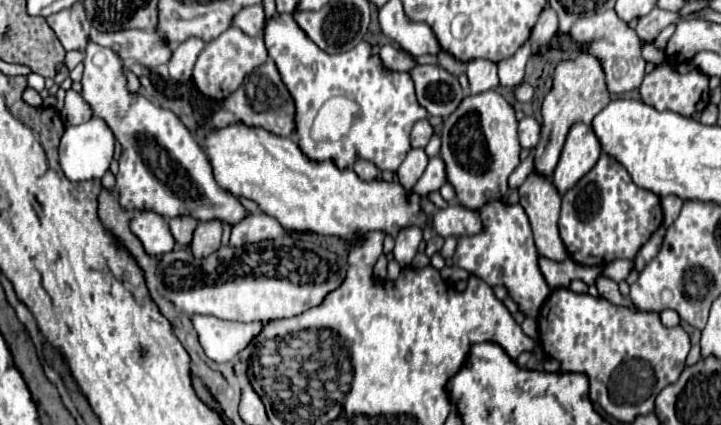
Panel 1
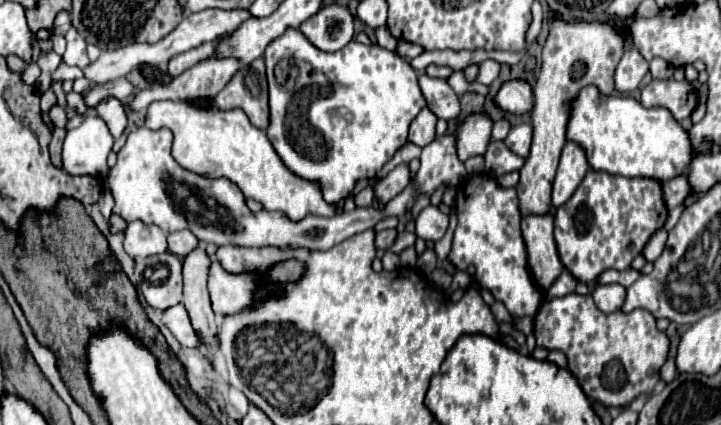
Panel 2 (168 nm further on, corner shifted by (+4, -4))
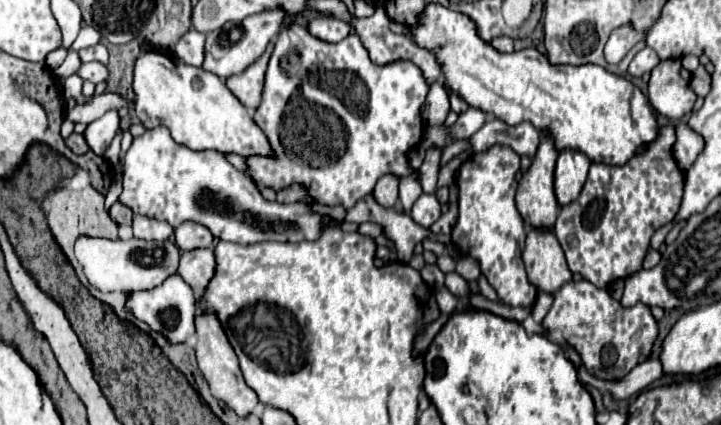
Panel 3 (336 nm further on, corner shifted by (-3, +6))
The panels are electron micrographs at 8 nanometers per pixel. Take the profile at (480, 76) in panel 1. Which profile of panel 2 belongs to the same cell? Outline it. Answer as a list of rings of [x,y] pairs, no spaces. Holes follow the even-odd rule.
[[[485,60],[479,64],[479,74],[477,74],[475,82],[489,86],[497,76],[499,76],[499,64],[495,60]]]

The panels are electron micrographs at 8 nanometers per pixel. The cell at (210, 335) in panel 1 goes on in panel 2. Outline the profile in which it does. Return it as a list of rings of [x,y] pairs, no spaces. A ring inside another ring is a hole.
[[[177,304],[177,306],[171,306],[169,310],[165,310],[163,320],[165,320],[169,330],[175,334],[175,338],[183,346],[187,346],[187,348],[201,348],[201,350],[205,348],[203,346],[203,338],[193,328],[191,318],[187,316],[187,310],[185,310],[183,304]]]

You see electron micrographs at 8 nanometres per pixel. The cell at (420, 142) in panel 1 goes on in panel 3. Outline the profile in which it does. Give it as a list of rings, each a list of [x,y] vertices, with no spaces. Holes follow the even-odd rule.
[[[434,82],[430,86],[426,104],[422,106],[422,118],[428,126],[442,126],[446,116],[450,112],[450,102],[448,102],[448,92],[440,82]]]

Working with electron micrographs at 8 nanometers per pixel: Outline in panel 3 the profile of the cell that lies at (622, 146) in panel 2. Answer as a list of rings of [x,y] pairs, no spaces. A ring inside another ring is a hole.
[[[426,4],[418,22],[410,26],[410,38],[416,46],[434,54],[436,62],[444,74],[444,88],[458,94],[470,106],[480,108],[482,112],[490,112],[496,118],[504,120],[510,126],[530,122],[540,132],[548,132],[556,150],[578,150],[584,152],[590,162],[602,162],[610,166],[626,164],[636,148],[642,144],[650,144],[658,136],[658,122],[648,104],[648,98],[636,88],[630,80],[606,72],[596,64],[552,64],[542,52],[536,48],[524,48],[518,52],[498,52],[490,42],[484,42],[478,36],[476,24],[470,16],[462,12],[448,10],[442,4]],[[562,118],[574,118],[574,130],[562,130]]]

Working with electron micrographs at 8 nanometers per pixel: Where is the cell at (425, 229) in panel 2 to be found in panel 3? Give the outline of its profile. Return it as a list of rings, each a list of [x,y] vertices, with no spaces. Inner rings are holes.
[[[420,194],[410,210],[410,216],[416,224],[420,224],[424,228],[432,226],[440,218],[440,204],[438,204],[436,196],[434,194]]]

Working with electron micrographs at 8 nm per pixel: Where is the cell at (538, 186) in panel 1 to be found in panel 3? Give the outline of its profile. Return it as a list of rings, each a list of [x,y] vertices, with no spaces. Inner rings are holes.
[[[530,230],[522,258],[530,284],[540,292],[554,294],[572,278],[552,230]]]

